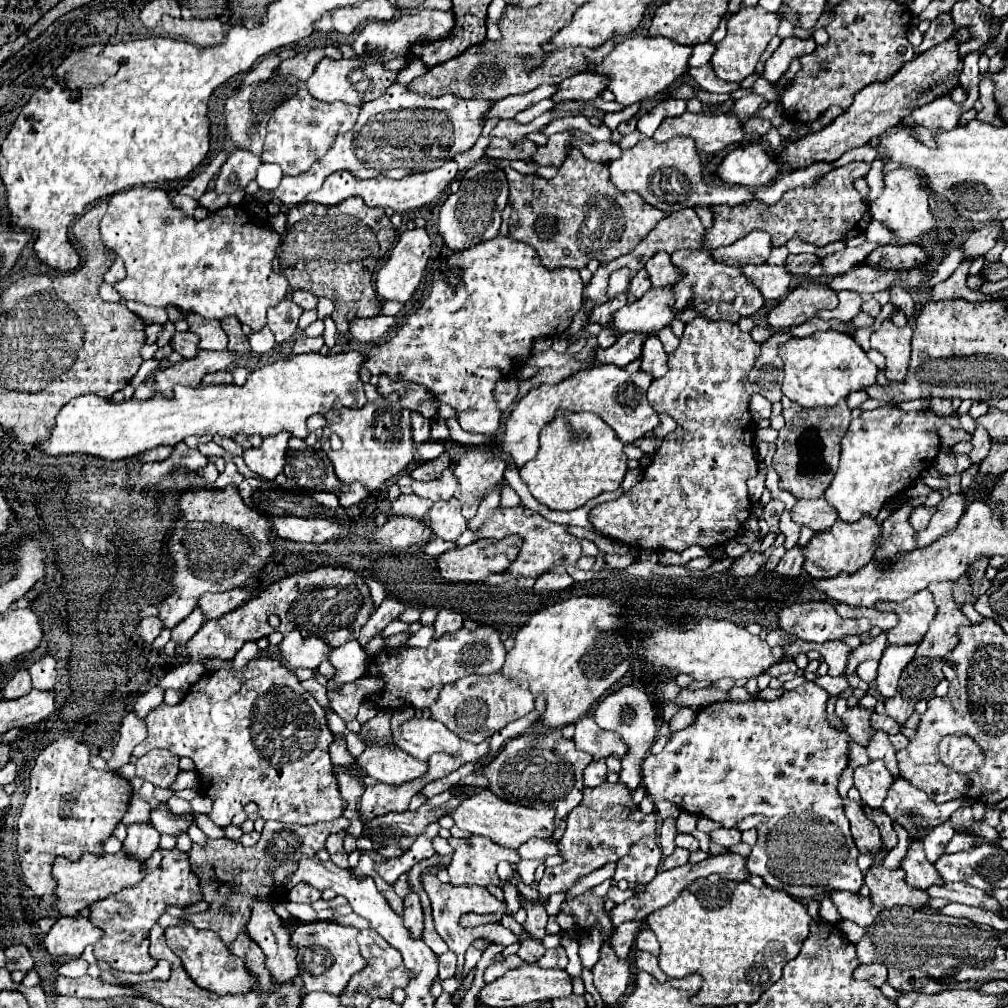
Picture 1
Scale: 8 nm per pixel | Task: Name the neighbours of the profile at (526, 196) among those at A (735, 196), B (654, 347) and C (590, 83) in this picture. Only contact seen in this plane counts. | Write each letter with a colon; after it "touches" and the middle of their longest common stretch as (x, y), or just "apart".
A: touches (633, 191)
B: apart
C: apart

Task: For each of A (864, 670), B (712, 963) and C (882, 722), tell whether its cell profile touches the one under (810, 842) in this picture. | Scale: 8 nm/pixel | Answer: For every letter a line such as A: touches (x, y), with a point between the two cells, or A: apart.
A: apart
B: touches (786, 891)
C: touches (870, 723)

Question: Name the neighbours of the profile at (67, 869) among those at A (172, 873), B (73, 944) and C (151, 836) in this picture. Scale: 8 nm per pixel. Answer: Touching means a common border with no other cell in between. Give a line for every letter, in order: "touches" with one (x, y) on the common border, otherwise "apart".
A: touches (123, 887)
B: touches (69, 915)
C: touches (132, 854)

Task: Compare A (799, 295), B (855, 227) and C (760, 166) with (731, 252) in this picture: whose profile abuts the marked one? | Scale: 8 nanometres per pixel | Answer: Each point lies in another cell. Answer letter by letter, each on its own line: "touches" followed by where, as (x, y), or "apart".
A: apart
B: touches (744, 236)
C: apart

